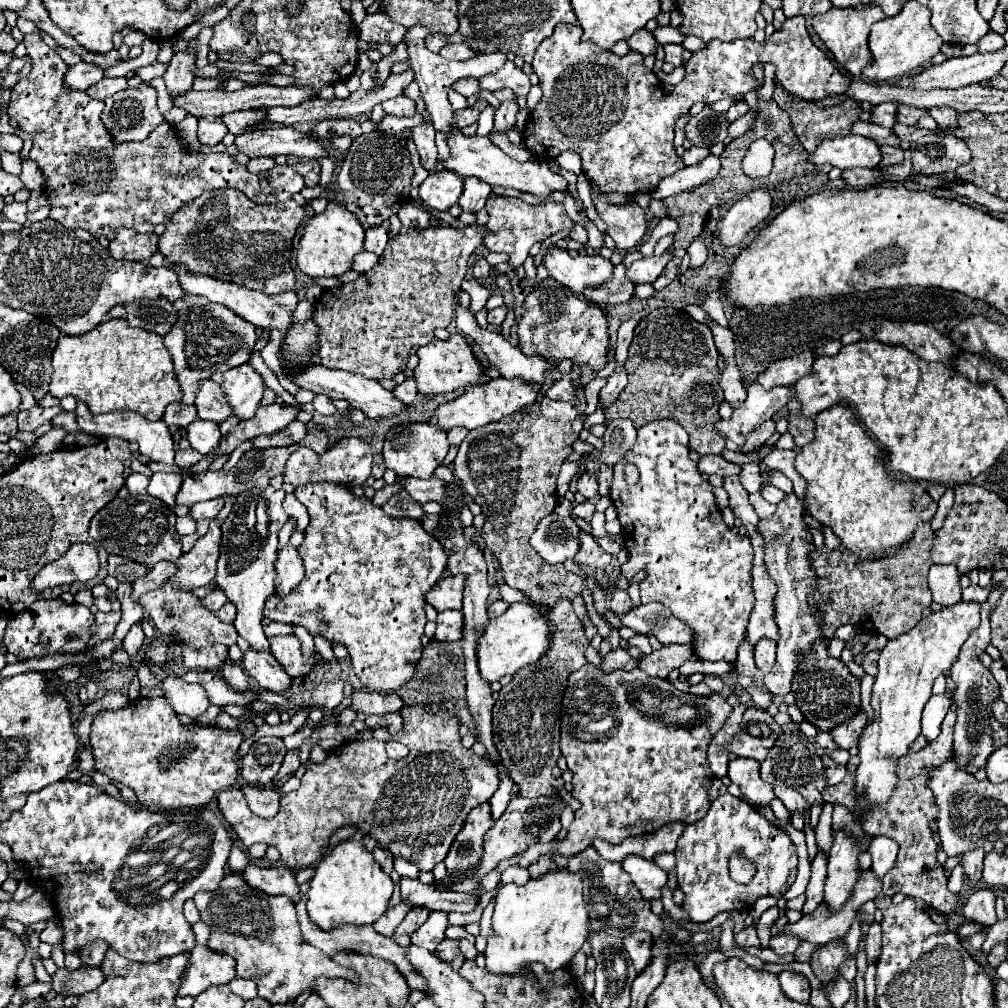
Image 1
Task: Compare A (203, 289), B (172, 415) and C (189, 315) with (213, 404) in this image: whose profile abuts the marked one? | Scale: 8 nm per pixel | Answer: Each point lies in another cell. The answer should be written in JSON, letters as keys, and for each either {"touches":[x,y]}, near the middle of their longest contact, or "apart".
{"A":"apart","B":{"touches":[196,409]},"C":{"touches":[198,388]}}

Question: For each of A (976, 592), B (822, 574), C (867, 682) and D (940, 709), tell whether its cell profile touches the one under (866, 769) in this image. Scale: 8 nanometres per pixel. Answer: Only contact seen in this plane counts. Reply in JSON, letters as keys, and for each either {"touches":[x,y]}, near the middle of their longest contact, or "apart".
{"A":{"touches":[971,601]},"B":{"touches":[906,631]},"C":{"touches":[870,700]},"D":{"touches":[922,712]}}

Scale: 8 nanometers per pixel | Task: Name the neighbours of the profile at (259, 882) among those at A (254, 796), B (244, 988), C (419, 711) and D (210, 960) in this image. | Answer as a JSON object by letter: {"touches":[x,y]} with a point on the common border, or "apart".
{"A":"apart","B":"apart","C":{"touches":[288,866]},"D":"apart"}

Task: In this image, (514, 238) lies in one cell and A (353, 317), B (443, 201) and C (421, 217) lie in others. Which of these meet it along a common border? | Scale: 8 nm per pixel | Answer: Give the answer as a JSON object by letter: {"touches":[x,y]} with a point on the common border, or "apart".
{"A":{"touches":[486,234]},"B":"apart","C":"apart"}

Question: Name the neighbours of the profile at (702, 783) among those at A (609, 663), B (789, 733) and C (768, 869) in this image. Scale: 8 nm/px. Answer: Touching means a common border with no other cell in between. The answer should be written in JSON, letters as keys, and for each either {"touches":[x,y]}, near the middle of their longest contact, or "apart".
{"A":{"touches":[618,669]},"B":"apart","C":{"touches":[701,817]}}

